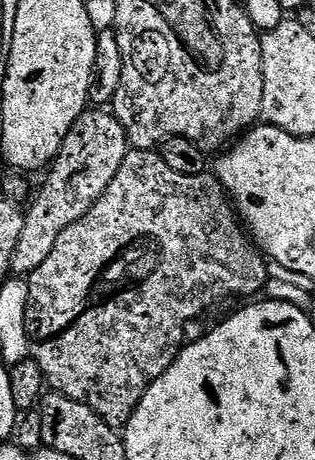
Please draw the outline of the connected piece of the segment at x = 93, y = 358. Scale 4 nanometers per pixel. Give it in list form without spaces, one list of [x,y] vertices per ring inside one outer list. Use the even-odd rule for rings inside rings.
[[[131,149],[124,156],[124,164],[120,164],[120,172],[116,172],[112,184],[108,184],[108,188],[98,197],[94,207],[83,218],[76,220],[76,224],[60,232],[60,240],[56,240],[56,246],[52,248],[44,264],[40,264],[40,268],[28,275],[30,291],[26,309],[26,335],[30,341],[30,357],[40,368],[45,385],[53,393],[80,400],[80,404],[88,404],[88,408],[92,408],[92,412],[96,412],[96,416],[100,416],[109,426],[125,427],[126,421],[133,416],[140,400],[146,395],[147,388],[178,357],[178,351],[187,341],[186,325],[199,321],[205,310],[210,310],[229,298],[250,300],[261,295],[268,281],[266,266],[268,267],[267,259],[254,245],[226,190],[213,173],[180,176],[180,172],[172,172],[172,168],[168,168],[168,164],[164,164],[164,160],[160,160],[160,156],[154,150]]]

